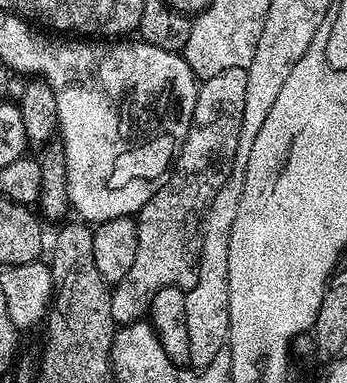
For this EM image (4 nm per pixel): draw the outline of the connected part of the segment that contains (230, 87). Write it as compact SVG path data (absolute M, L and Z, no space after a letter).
M246 69L223 70L200 81L191 126L177 152L177 159L169 175L161 181L159 191L136 213L135 263L127 270L127 278L112 289L114 325L140 321L150 311L152 298L164 287L188 290L195 286L201 261L202 217L216 191L227 180L235 154L239 154L246 83Z

